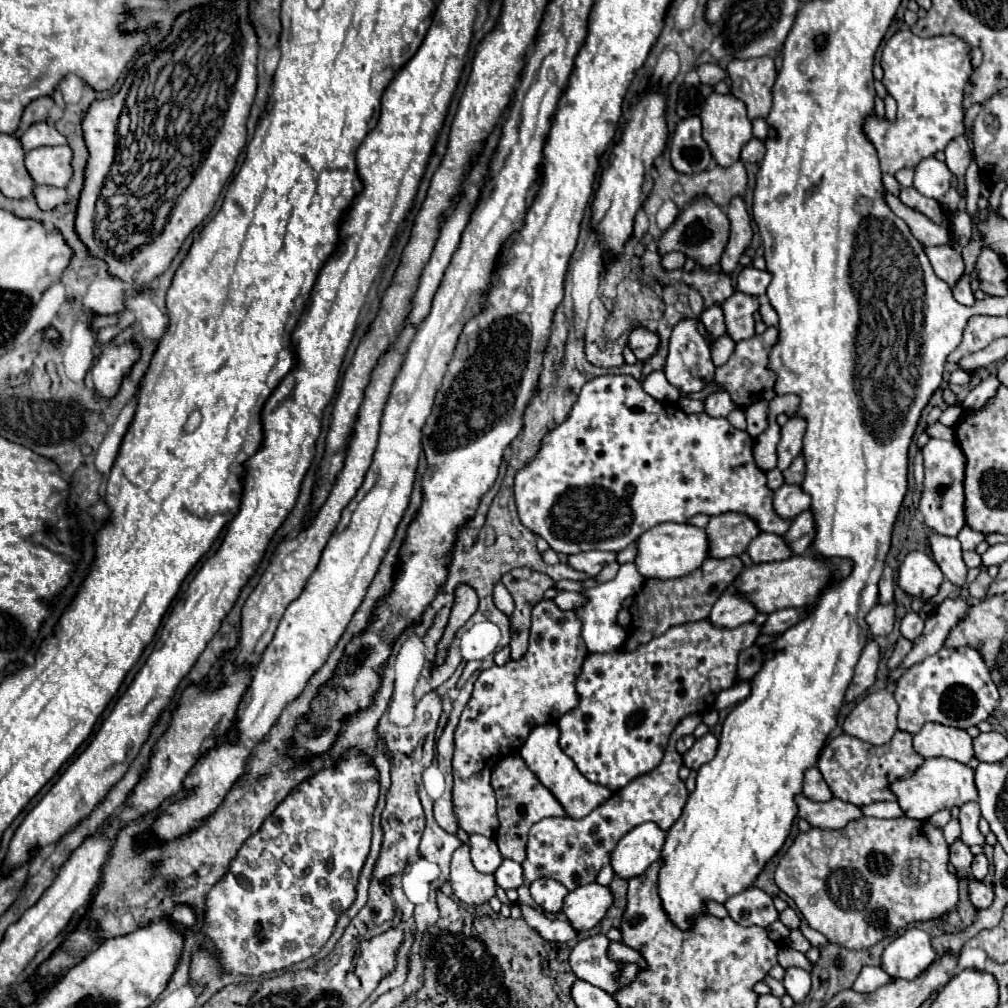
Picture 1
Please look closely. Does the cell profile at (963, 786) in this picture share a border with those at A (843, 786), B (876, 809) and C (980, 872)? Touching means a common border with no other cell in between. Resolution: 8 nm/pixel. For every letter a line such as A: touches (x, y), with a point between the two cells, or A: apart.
A: touches (900, 778)
B: touches (899, 806)
C: apart

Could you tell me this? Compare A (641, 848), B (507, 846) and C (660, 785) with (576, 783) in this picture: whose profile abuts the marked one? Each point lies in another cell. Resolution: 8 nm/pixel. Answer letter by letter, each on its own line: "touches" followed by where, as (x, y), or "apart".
A: apart
B: touches (542, 784)
C: touches (591, 811)

